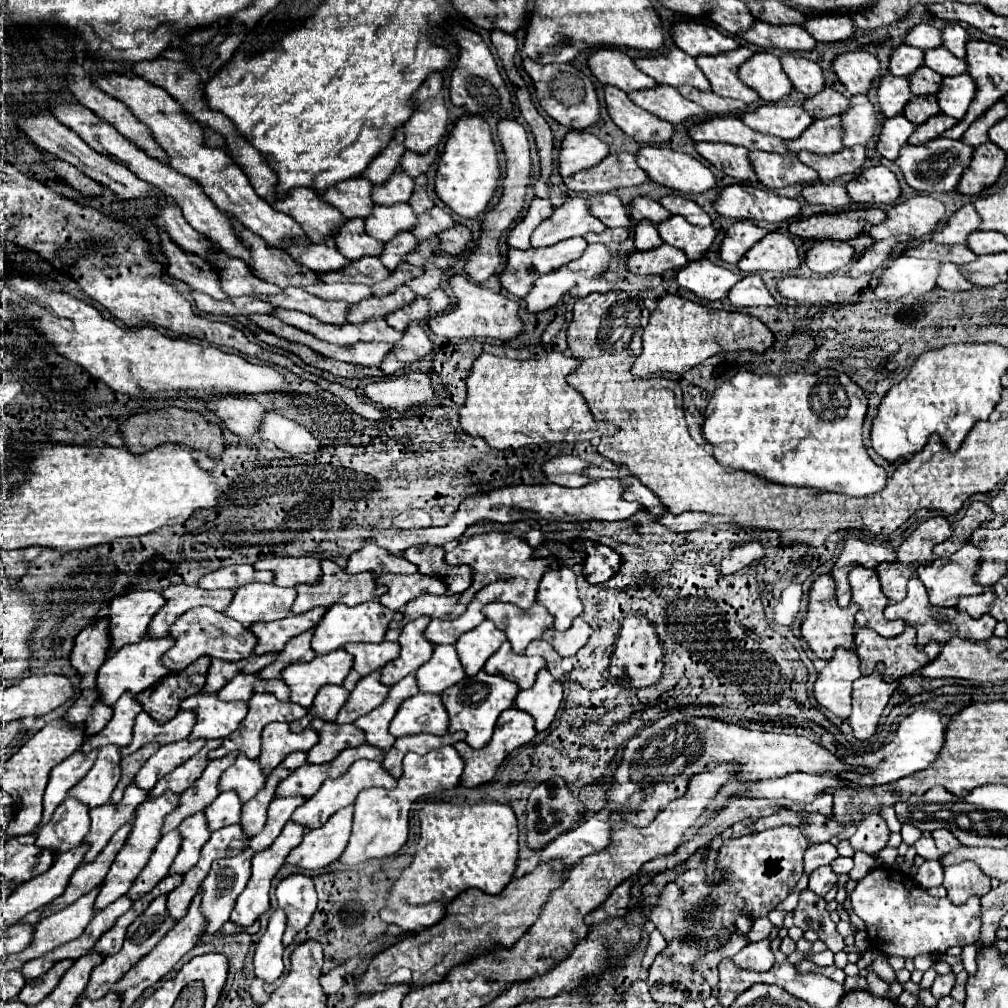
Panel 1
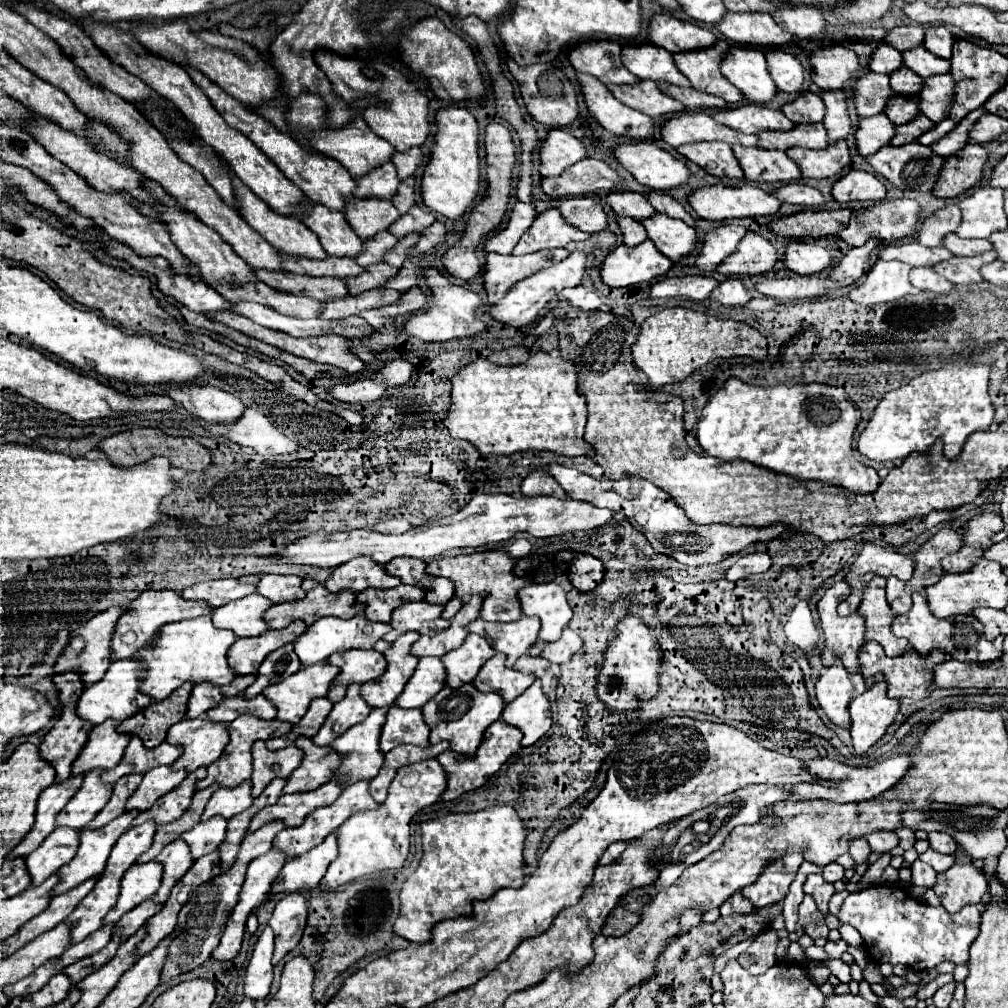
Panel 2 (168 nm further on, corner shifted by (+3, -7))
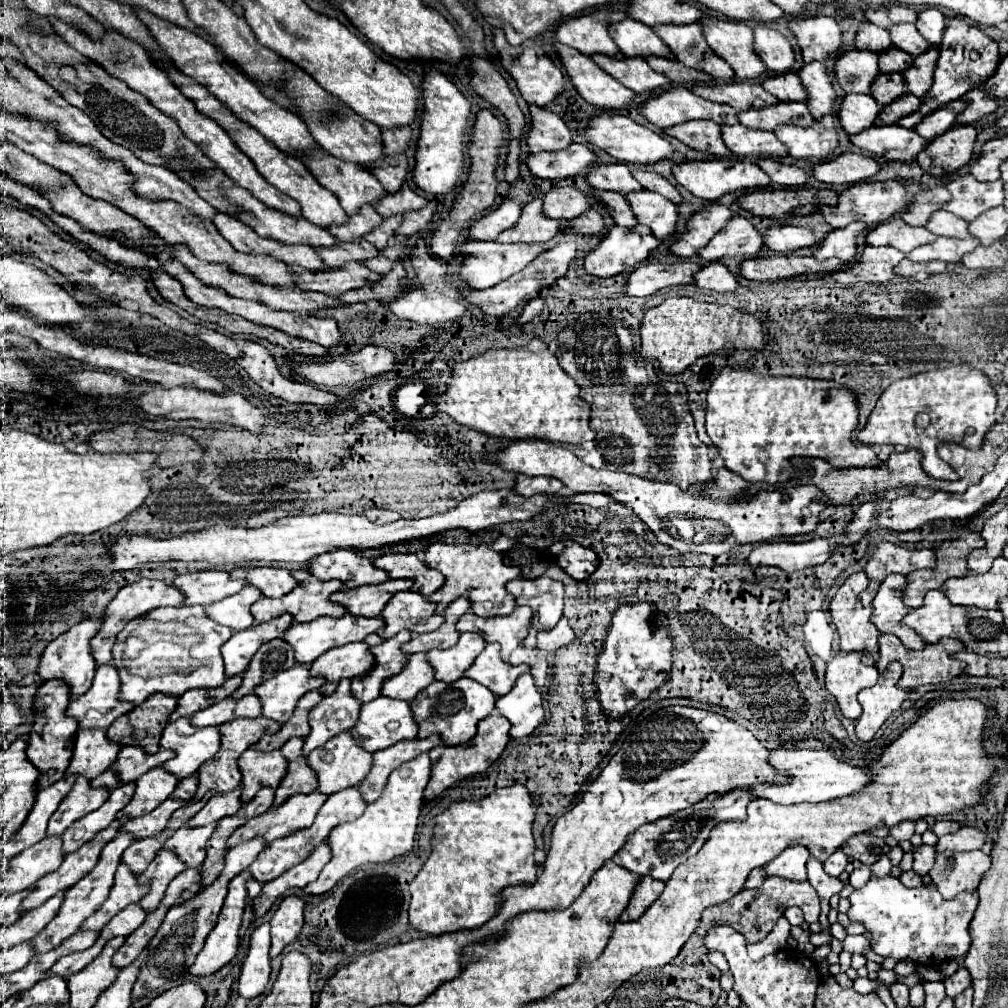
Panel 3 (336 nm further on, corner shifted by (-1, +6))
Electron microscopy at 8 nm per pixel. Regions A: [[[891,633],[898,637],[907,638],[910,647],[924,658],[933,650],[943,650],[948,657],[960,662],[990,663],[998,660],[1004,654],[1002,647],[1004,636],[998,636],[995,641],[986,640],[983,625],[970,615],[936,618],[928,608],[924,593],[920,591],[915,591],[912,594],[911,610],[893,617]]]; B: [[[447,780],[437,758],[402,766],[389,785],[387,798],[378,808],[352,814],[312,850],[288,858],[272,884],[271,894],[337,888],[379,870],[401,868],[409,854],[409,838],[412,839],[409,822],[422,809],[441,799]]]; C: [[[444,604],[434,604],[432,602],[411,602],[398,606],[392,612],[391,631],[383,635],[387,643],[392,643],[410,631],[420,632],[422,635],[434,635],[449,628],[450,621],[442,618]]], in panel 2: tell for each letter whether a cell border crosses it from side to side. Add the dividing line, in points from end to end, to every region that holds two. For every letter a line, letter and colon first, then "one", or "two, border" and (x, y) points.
A: one
B: two, border (336, 830), (338, 853), (327, 867), (317, 885), (318, 887)
C: one

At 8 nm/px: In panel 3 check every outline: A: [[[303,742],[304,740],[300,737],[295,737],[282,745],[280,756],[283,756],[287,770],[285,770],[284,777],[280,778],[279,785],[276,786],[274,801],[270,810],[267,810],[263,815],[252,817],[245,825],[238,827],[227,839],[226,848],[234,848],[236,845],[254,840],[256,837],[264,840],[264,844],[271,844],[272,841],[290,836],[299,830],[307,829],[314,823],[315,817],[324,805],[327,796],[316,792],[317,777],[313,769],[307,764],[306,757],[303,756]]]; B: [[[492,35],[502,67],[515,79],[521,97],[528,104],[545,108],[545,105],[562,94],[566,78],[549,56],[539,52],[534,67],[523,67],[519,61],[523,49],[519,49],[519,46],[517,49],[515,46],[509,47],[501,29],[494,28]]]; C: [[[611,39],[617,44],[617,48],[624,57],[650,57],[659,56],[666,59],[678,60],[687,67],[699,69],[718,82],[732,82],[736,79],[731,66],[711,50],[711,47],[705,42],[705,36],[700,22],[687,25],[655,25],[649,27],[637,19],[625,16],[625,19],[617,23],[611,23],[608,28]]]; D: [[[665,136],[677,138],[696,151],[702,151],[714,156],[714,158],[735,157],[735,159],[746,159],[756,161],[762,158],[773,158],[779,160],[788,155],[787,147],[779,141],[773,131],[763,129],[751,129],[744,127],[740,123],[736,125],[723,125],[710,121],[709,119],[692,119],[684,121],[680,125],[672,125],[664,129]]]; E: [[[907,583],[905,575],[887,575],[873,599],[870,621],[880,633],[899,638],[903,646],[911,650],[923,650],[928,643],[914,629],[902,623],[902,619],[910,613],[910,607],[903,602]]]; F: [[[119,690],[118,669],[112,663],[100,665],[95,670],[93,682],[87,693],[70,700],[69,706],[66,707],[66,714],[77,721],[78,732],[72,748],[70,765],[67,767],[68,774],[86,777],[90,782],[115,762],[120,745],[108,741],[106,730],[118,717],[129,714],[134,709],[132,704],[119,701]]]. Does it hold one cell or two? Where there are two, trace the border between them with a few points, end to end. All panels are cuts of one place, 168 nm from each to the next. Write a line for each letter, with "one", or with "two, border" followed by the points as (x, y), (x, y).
A: two, border (315, 792), (294, 794), (277, 807), (270, 809)
B: one
C: two, border (652, 28), (664, 44), (676, 59)
D: two, border (721, 126), (720, 137), (731, 155)
E: one
F: two, border (78, 730), (81, 728), (103, 728), (105, 730)

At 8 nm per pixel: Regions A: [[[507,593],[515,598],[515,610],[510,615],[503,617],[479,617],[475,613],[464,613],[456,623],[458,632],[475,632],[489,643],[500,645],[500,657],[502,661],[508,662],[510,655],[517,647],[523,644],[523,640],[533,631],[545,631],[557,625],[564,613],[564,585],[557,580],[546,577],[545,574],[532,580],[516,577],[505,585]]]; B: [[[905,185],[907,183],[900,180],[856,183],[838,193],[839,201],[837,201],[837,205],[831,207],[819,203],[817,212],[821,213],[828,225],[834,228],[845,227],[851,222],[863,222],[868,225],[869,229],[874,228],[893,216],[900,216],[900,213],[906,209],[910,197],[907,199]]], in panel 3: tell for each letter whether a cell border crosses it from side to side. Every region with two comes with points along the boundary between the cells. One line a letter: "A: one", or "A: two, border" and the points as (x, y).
A: two, border (516, 606), (526, 605), (531, 610), (529, 626), (531, 630)
B: one

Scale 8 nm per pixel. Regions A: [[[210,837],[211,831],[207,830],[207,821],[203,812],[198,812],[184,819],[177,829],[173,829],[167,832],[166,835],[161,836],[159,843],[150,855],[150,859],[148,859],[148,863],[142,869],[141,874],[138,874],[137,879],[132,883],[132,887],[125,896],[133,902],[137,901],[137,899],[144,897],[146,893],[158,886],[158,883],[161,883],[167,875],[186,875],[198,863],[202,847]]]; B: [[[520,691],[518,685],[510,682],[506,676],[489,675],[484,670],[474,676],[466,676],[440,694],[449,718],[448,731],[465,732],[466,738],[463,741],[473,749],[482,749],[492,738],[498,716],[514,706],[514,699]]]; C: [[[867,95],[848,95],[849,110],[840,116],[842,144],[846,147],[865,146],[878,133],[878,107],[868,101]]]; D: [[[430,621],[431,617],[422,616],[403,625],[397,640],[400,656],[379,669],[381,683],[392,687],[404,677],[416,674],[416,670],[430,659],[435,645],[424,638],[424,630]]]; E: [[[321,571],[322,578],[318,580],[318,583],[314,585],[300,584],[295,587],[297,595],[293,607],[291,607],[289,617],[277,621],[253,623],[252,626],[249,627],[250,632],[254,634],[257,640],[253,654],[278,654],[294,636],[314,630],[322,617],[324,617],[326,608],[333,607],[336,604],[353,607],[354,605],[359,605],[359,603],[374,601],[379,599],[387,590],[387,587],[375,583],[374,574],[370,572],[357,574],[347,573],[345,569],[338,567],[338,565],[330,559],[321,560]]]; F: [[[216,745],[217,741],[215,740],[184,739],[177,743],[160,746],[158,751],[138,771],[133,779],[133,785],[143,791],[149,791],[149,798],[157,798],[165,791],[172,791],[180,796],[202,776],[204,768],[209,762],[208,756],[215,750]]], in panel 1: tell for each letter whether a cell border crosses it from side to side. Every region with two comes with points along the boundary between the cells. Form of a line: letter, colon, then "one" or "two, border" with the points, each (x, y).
A: two, border (177, 829), (181, 842), (173, 861), (169, 865), (169, 874)
B: one
C: one
D: one
E: two, border (325, 608), (323, 606), (314, 606), (310, 610), (291, 614)
F: two, border (206, 740), (197, 753), (168, 772), (150, 791)

